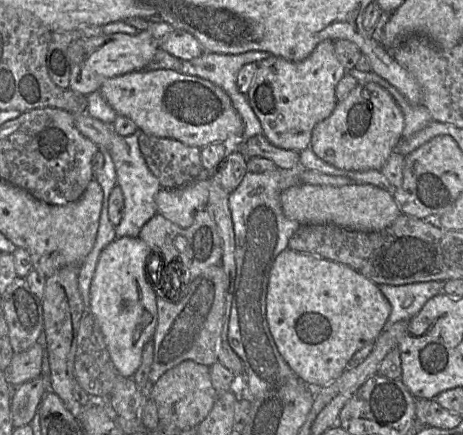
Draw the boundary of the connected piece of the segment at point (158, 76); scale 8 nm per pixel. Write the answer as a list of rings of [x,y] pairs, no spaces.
[[[169,69],[134,71],[109,78],[99,92],[117,112],[130,118],[142,131],[203,148],[215,142],[233,143],[244,125],[230,97],[219,86],[198,76]]]

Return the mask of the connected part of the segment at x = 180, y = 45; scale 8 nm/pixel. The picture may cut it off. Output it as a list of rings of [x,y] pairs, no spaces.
[[[150,22],[148,30],[160,49],[182,61],[191,60],[205,53],[202,45],[192,34],[166,22]]]

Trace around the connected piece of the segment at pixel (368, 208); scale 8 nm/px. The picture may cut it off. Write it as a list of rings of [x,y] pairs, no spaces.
[[[300,183],[281,194],[284,214],[301,225],[334,224],[355,231],[379,231],[391,225],[401,211],[391,191],[371,184],[335,187]]]

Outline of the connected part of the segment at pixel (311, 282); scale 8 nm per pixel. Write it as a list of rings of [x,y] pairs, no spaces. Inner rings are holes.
[[[287,248],[271,268],[266,312],[278,350],[307,385],[322,388],[335,381],[353,355],[384,331],[391,305],[377,284],[348,265]]]

